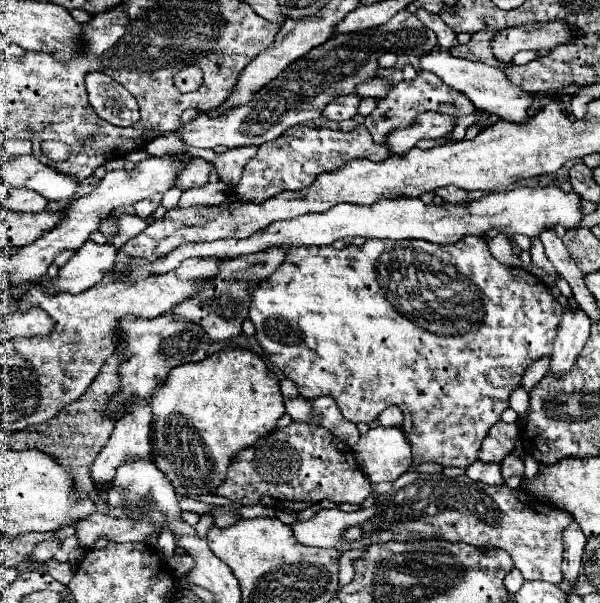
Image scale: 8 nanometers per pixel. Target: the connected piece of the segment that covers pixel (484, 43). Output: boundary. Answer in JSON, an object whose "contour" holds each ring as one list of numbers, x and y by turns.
{"contour":[[483,29,483,31,477,31,471,35,471,41,467,45,457,45,451,51,451,55,455,57,469,57,469,59,479,59,487,65,493,65,493,67,499,67,503,71,511,69,513,63,505,63,505,61,499,61,495,55,493,55,493,49,491,49,491,43,493,39,497,37,497,29]]}

